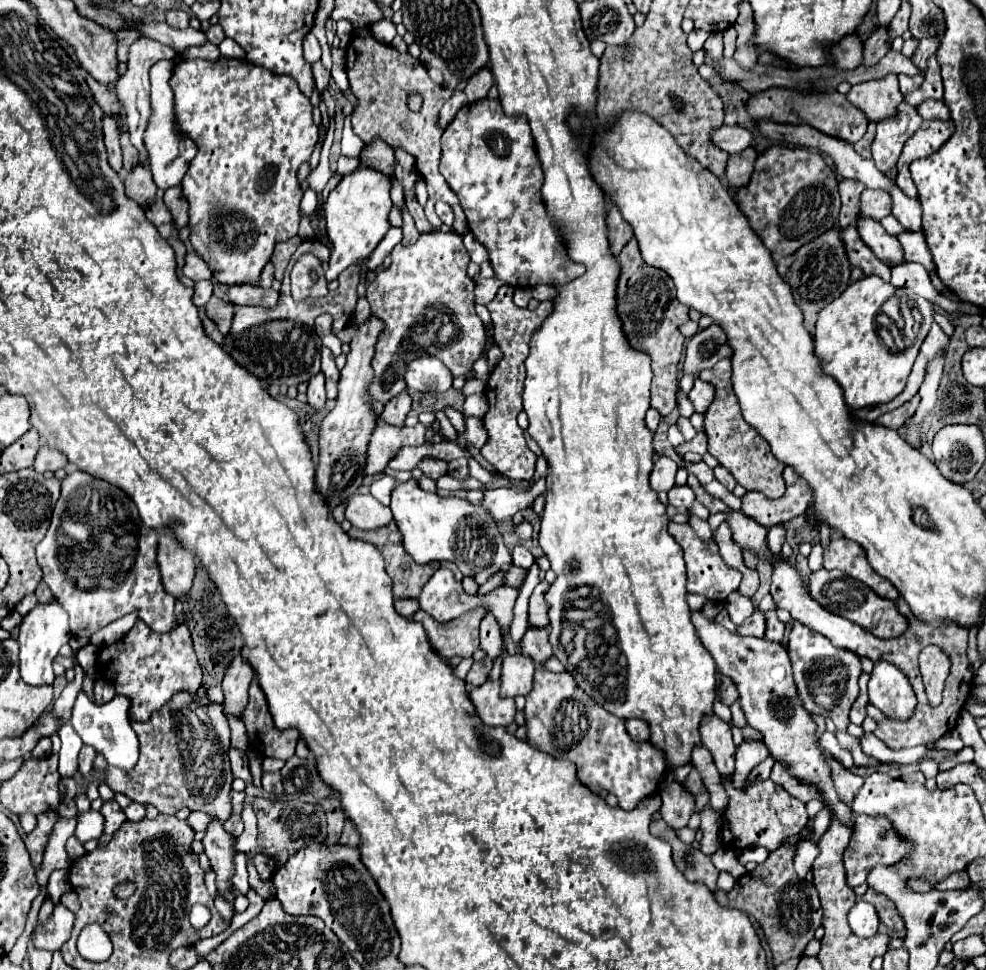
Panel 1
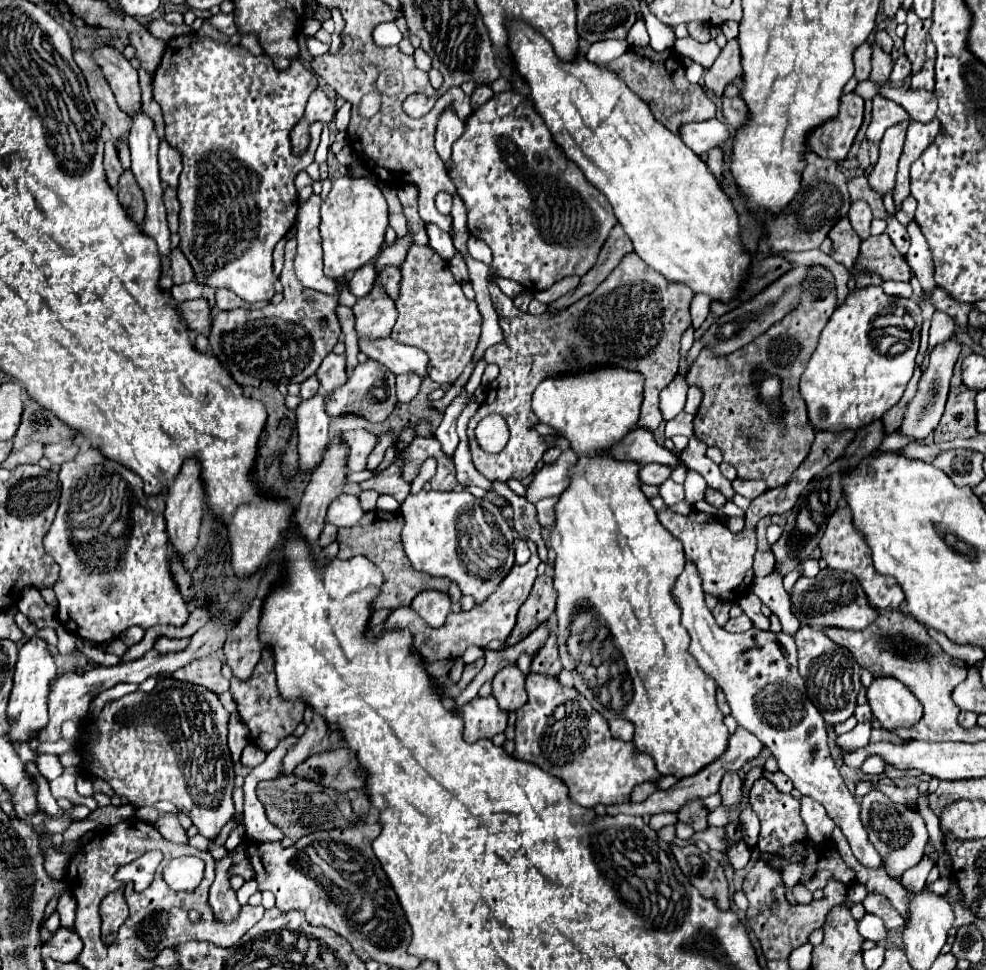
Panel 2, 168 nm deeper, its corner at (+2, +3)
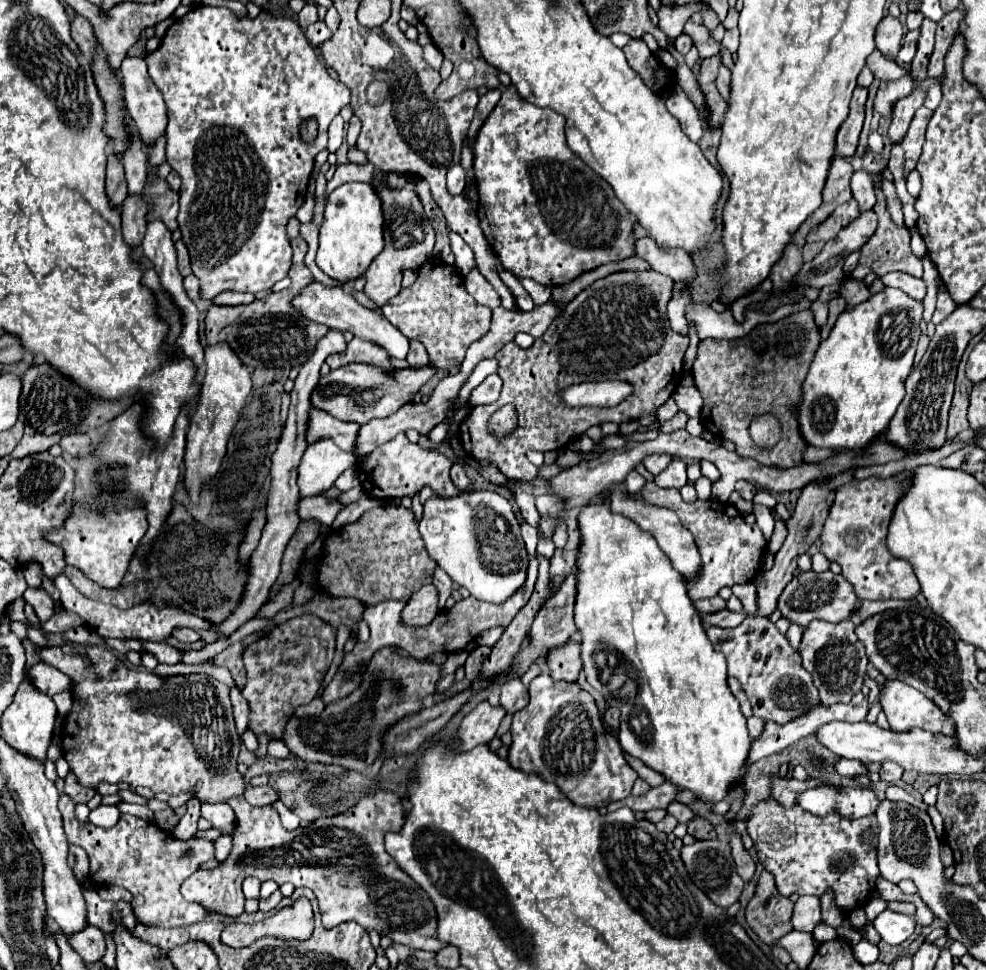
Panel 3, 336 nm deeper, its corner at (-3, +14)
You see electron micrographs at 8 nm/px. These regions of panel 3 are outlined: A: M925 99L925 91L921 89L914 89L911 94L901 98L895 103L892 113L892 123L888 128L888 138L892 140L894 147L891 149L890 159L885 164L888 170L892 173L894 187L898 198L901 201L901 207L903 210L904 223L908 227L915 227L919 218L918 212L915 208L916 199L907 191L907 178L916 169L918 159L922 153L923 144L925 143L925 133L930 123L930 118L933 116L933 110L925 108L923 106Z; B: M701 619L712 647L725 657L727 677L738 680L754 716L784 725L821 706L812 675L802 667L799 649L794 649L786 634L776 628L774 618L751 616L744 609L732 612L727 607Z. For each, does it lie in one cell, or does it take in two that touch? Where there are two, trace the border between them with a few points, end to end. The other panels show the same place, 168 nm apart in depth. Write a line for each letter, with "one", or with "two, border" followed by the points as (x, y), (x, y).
A: two, border (922, 106), (913, 114), (907, 130), (894, 145)
B: two, border (748, 615), (738, 625), (731, 627), (722, 627), (706, 622), (704, 624)

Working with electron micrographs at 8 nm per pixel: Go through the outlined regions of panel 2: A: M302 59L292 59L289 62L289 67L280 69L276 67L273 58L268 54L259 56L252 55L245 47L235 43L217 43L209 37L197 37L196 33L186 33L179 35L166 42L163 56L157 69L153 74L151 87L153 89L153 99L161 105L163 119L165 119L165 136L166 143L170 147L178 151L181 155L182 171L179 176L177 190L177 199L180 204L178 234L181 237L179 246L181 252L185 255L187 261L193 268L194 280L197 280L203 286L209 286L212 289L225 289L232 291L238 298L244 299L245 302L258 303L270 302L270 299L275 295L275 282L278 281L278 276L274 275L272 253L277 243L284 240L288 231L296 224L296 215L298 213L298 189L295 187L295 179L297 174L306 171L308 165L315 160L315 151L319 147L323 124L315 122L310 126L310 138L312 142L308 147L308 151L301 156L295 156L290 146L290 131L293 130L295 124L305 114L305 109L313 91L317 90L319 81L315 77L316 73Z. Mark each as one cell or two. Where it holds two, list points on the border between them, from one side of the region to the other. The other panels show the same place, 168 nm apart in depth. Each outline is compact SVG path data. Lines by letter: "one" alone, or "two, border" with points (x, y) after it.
A: one

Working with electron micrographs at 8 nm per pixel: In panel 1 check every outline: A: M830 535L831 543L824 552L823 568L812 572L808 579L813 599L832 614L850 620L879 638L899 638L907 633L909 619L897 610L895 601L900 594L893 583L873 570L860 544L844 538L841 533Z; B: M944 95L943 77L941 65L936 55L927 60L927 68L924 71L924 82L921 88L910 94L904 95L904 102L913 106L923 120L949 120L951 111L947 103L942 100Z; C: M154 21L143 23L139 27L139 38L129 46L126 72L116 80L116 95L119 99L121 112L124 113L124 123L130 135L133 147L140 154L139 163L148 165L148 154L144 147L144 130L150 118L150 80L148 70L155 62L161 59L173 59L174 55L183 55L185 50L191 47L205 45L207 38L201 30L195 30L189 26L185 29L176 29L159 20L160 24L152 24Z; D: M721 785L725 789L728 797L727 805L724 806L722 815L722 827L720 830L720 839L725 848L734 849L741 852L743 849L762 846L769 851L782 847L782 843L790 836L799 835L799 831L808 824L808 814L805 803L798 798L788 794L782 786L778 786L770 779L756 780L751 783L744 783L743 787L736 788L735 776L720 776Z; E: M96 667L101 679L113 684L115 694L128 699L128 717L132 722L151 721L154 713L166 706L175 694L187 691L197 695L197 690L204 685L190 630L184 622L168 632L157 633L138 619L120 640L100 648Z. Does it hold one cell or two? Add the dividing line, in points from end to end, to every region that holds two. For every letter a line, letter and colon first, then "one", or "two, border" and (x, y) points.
A: two, border (823, 568), (843, 571), (851, 577), (859, 579), (882, 597), (894, 601)
B: two, border (941, 100), (928, 98), (915, 108)
C: two, border (140, 34), (143, 33), (168, 45), (176, 54)
D: one
E: one

